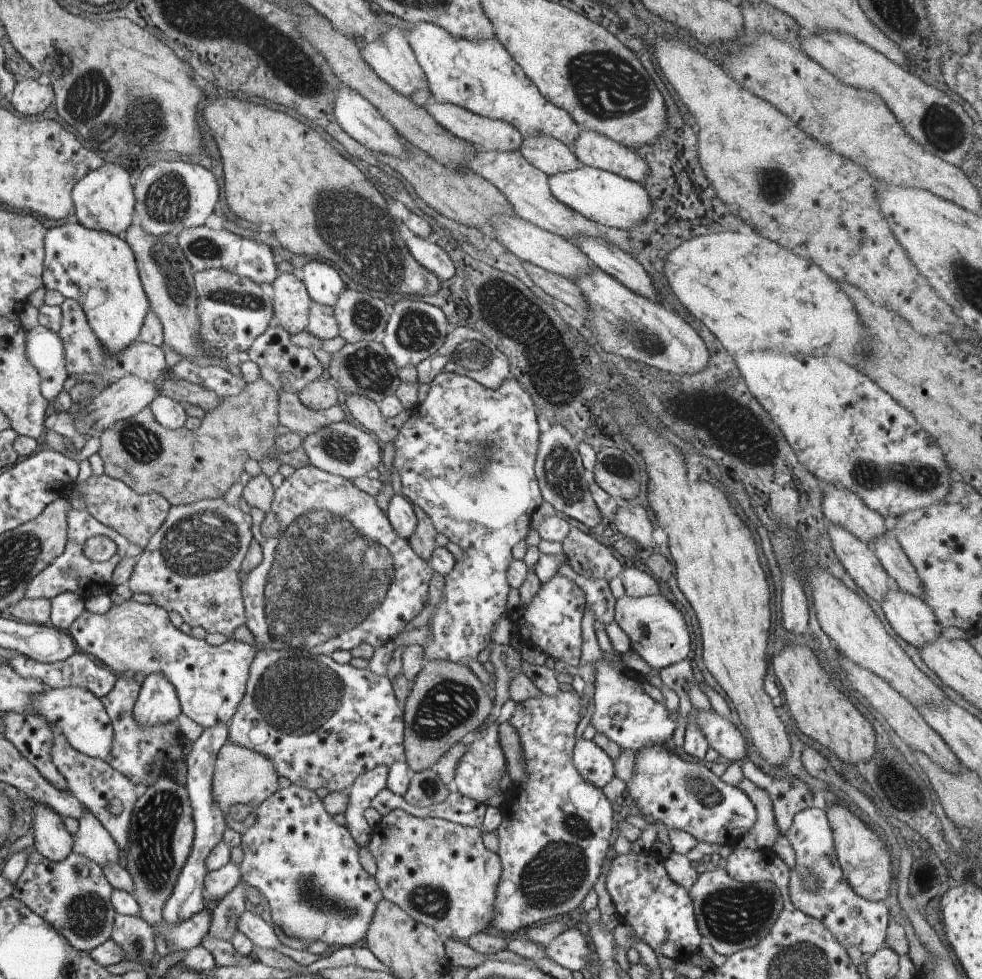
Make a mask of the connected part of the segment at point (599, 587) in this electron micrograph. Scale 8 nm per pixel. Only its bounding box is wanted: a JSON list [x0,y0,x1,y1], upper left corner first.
[558,562,617,625]

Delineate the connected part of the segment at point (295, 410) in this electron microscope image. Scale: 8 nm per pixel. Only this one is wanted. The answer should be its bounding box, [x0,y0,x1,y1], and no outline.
[281,391,349,438]

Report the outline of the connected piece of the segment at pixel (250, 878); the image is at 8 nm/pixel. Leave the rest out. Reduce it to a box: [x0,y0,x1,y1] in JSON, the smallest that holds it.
[240,784,384,947]

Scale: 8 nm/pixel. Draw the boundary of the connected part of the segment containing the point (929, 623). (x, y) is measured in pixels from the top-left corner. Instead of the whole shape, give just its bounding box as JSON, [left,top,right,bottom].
[881,584,942,650]

